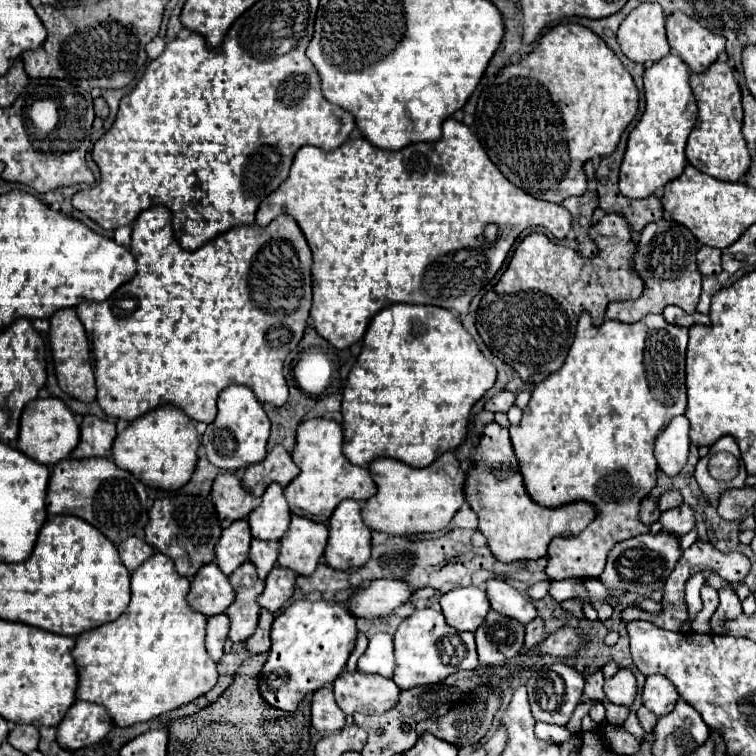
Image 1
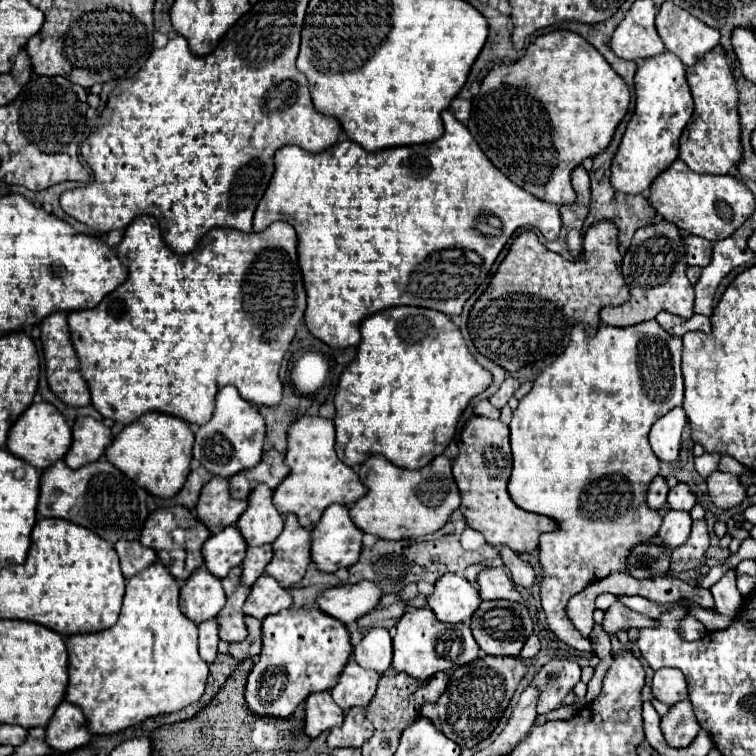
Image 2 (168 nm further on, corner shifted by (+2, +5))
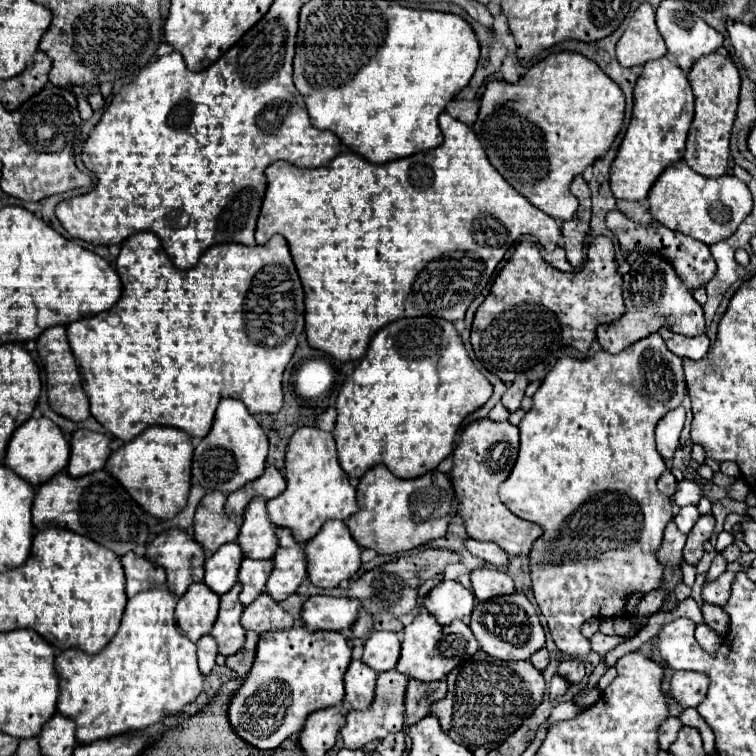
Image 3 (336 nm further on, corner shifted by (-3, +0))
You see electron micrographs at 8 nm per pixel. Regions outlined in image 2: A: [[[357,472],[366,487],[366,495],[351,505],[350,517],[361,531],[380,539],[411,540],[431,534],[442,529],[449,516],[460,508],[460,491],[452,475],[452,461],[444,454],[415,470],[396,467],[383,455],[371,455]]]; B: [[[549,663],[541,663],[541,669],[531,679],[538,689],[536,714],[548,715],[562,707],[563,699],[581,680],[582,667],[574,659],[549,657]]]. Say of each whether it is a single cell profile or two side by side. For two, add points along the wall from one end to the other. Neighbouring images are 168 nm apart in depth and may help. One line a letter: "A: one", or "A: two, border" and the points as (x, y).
A: one
B: one

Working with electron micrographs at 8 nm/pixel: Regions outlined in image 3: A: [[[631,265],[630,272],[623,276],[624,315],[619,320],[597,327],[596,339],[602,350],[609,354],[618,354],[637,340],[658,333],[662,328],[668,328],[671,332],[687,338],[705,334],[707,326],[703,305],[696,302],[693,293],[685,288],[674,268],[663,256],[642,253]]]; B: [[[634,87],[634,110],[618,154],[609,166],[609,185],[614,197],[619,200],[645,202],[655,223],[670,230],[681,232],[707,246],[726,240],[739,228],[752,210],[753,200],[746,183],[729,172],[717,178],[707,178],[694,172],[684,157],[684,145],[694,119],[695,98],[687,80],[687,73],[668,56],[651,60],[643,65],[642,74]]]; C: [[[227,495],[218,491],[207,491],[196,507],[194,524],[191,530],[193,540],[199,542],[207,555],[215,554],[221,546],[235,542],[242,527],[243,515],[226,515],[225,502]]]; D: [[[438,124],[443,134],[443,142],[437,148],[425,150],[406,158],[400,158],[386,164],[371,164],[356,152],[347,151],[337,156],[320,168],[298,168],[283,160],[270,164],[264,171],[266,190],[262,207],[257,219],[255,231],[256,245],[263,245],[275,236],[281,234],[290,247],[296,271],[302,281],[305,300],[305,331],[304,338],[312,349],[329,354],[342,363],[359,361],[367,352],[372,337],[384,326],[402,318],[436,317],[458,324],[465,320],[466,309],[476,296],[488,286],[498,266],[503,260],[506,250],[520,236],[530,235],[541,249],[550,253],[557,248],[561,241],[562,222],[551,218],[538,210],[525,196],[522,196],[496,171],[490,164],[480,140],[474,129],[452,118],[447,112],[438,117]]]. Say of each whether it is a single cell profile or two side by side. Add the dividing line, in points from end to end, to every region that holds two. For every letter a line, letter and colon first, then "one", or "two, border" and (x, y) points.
A: one
B: two, border (682, 159), (671, 163), (656, 178), (649, 188), (645, 202)
C: one
D: one

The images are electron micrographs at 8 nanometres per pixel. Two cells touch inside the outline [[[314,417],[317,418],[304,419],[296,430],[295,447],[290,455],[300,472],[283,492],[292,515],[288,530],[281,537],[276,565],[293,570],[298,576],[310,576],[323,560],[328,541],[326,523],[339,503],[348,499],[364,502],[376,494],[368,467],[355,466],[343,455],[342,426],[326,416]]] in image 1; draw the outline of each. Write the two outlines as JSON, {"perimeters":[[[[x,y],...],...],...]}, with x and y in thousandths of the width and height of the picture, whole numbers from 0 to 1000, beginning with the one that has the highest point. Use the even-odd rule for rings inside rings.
{"perimeters":[[[[431,550],[407,552],[392,569],[390,591],[384,599],[396,618],[396,628],[376,644],[374,655],[386,681],[402,683],[419,692],[434,692],[438,680],[454,661],[481,664],[497,653],[497,640],[487,618],[470,616],[454,602],[454,566]]],[[[385,681],[381,701],[372,710],[365,747],[388,754],[394,762],[410,762],[427,741],[433,716],[431,692],[419,692],[402,683]]]]}

